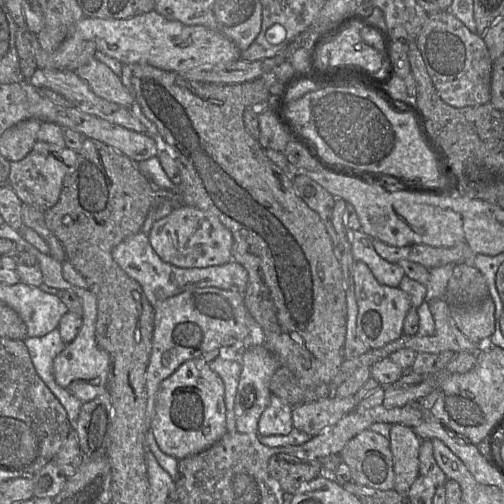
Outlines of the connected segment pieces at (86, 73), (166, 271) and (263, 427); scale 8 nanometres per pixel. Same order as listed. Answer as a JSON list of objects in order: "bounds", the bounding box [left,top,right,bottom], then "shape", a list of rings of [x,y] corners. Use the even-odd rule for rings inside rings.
[{"bounds":[75,57,134,108],"shape":[[[95,57],[78,67],[75,73],[97,96],[123,107],[130,108],[134,104],[133,95],[124,87],[120,77]]]},{"bounds":[112,231,248,307],"shape":[[[142,231],[115,246],[112,256],[117,264],[141,285],[153,307],[158,307],[172,296],[197,288],[215,287],[243,294],[248,280],[246,269],[233,259],[223,265],[202,268],[180,268],[164,262],[151,246],[148,234]]]},{"bounds":[258,395,293,436],"shape":[[[272,395],[270,403],[260,416],[258,432],[263,436],[288,435],[293,427],[292,406]]]}]

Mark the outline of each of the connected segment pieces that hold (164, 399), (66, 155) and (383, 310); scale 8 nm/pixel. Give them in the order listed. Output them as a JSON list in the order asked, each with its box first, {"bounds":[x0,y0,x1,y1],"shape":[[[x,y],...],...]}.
[{"bounds":[151,357,227,460],"shape":[[[201,357],[186,361],[161,383],[156,396],[151,429],[159,448],[177,460],[204,451],[227,433],[224,383],[221,377],[211,369],[208,362]]]},{"bounds":[8,141,76,211],"shape":[[[37,141],[26,157],[10,162],[8,185],[23,203],[45,211],[58,202],[64,178],[76,161],[76,151],[68,147]]]},{"bounds":[352,261,412,349],"shape":[[[361,261],[354,262],[352,275],[358,307],[356,330],[362,342],[370,349],[378,349],[401,337],[405,316],[412,307],[408,295],[398,287],[379,284],[369,267]]]}]

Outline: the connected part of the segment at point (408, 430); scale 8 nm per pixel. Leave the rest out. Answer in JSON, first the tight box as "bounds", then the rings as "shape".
{"bounds":[389,423,421,494],"shape":[[[395,423],[391,426],[389,441],[394,462],[394,490],[406,494],[419,476],[421,439],[413,428]]]}

